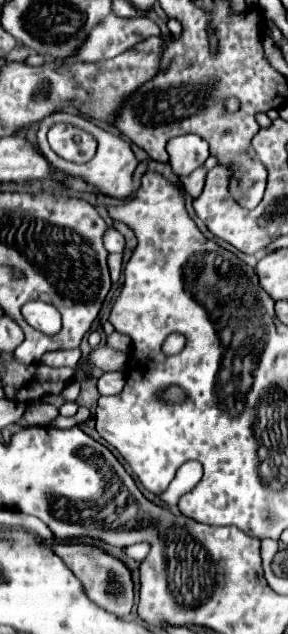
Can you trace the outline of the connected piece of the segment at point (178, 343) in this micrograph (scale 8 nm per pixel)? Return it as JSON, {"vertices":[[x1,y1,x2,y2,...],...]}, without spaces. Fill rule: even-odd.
{"vertices":[[171,334,163,344,163,352,165,354,177,354,185,348,185,344,187,344,187,338,183,334]]}

